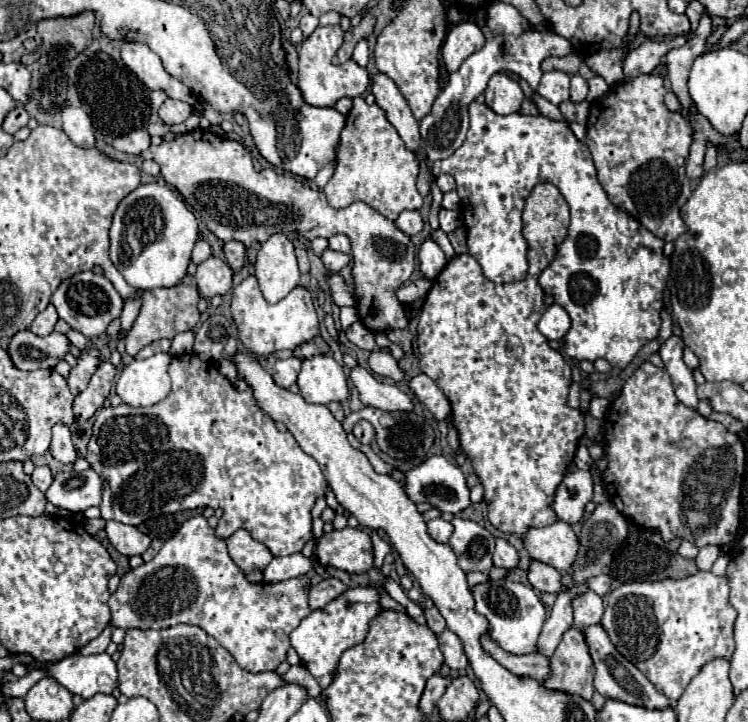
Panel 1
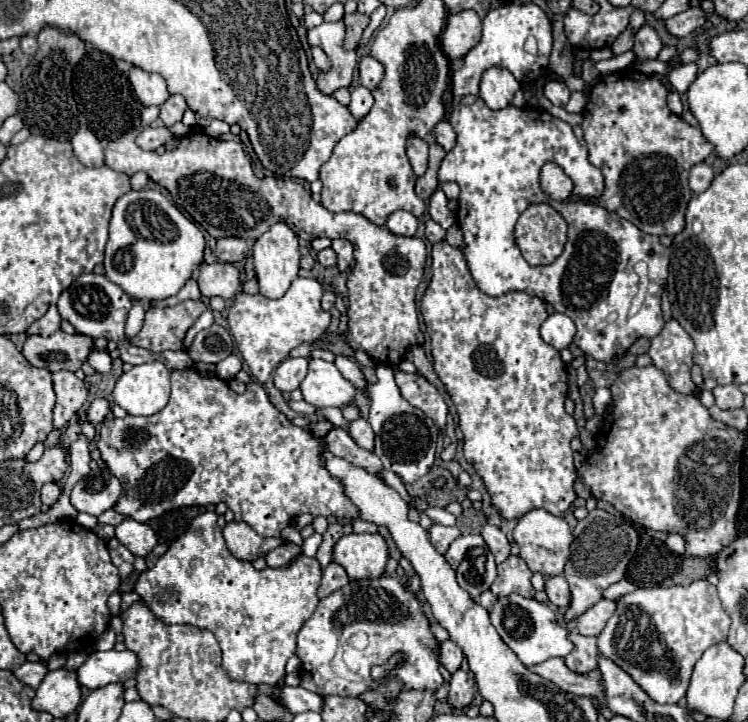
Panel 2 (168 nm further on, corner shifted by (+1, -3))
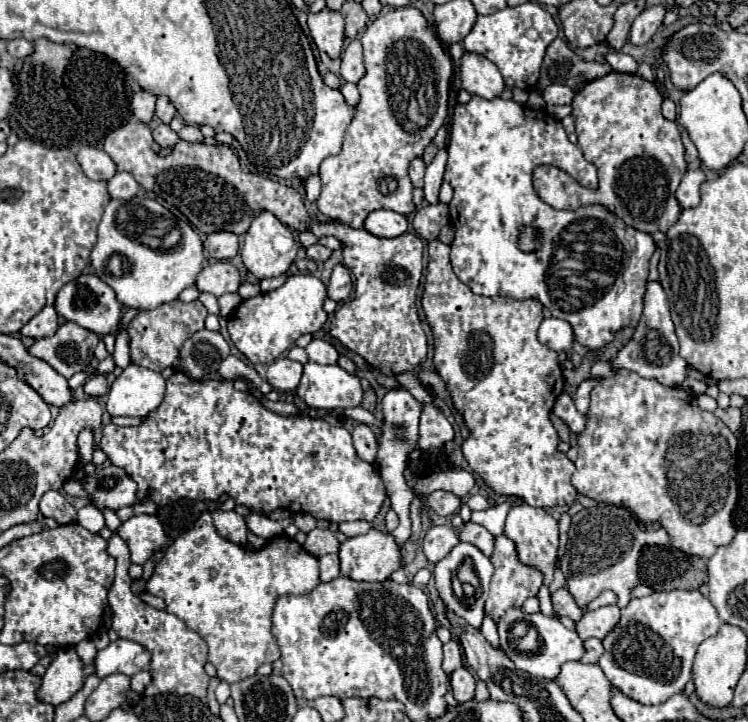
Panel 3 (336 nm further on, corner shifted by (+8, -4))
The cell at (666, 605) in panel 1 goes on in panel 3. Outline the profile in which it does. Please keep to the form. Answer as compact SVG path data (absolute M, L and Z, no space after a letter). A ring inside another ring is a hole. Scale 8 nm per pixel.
M663 591L633 599L625 609L621 609L619 625L603 639L605 653L599 659L599 667L603 669L607 679L629 699L643 705L659 705L671 695L683 691L685 683L691 679L691 667L697 647L707 637L715 635L721 623L723 621L719 621L711 601L705 599L699 591Z

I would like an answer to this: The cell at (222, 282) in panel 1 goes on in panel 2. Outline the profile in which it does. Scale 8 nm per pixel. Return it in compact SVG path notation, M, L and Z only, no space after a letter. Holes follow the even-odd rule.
M224 262L204 264L200 268L198 286L200 286L202 296L206 298L220 296L228 300L238 292L238 286L240 286L238 270L234 268L234 264L224 264Z

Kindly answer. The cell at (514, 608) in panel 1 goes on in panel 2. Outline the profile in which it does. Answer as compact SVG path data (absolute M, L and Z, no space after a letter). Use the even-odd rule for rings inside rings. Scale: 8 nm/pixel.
M516 592L506 598L496 598L496 602L490 610L490 622L498 630L500 638L506 642L506 646L518 656L518 660L524 666L540 664L552 656L564 658L574 648L570 644L570 640L566 638L568 636L566 626L556 624L554 612L546 604L542 604L534 598L524 598Z

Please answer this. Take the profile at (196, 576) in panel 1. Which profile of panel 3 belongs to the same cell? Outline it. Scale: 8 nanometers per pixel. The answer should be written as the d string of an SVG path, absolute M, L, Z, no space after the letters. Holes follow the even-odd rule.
M203 513L195 527L183 533L165 551L165 557L157 563L153 577L147 581L147 593L165 599L167 611L177 615L191 631L199 633L209 647L209 661L217 669L217 677L227 683L243 681L257 673L259 665L279 659L279 645L271 633L271 609L275 597L283 593L309 593L319 583L319 561L307 553L295 539L277 535L261 549L247 549L217 535L211 515Z

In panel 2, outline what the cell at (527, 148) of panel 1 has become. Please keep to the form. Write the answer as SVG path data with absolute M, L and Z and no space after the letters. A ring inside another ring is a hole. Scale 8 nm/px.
M482 100L474 104L458 104L450 114L450 124L454 126L458 140L456 146L446 154L442 166L438 170L440 182L456 182L460 186L458 198L458 224L464 232L464 258L476 280L478 288L488 296L502 296L510 290L524 290L532 296L538 296L544 302L550 302L556 312L570 316L576 324L574 344L586 354L600 362L612 362L614 356L622 356L638 338L654 338L664 328L664 318L660 310L660 296L666 290L668 280L668 248L660 244L656 236L642 234L634 224L622 220L616 212L610 212L598 206L592 198L602 196L604 192L604 176L602 172L590 164L588 148L578 142L572 132L572 126L550 116L542 108L514 108L506 106L504 110L490 110ZM546 162L558 164L564 174L574 182L572 202L558 202L544 194L540 188L540 170ZM534 202L546 202L554 206L568 222L568 242L566 252L554 262L538 268L528 266L522 258L518 244L514 240L514 226L520 214ZM644 260L648 264L648 294L636 316L630 316L632 298L638 294L640 278L634 272L634 264Z

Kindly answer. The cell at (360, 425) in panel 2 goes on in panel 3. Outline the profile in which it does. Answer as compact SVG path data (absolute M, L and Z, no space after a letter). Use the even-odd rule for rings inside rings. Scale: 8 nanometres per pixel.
M357 425L353 429L353 443L355 443L355 451L357 455L367 461L367 463L375 463L377 457L377 437L375 433L367 427L367 425Z

